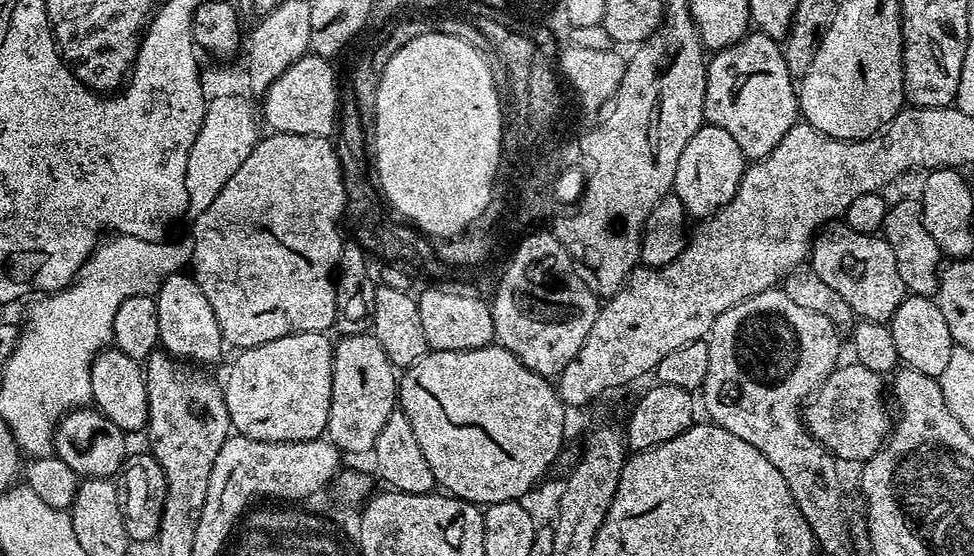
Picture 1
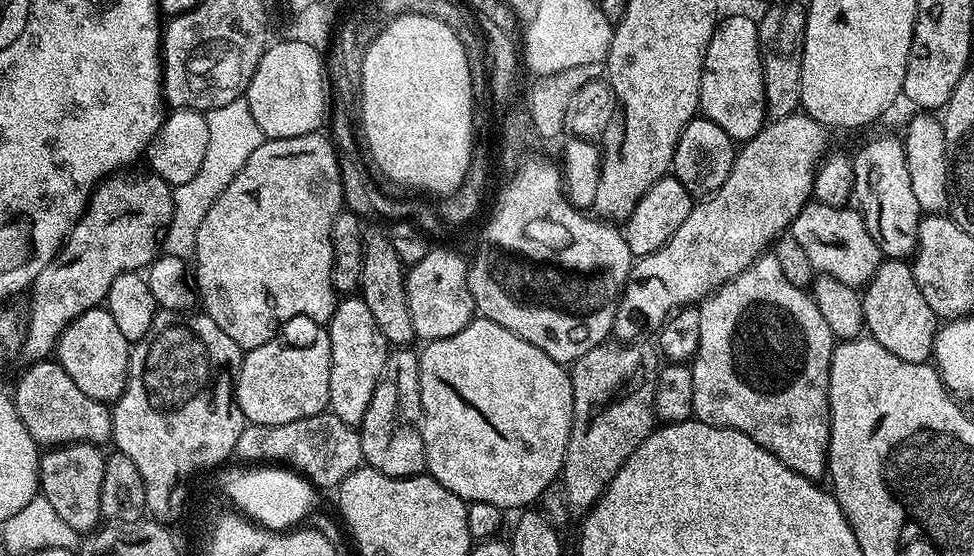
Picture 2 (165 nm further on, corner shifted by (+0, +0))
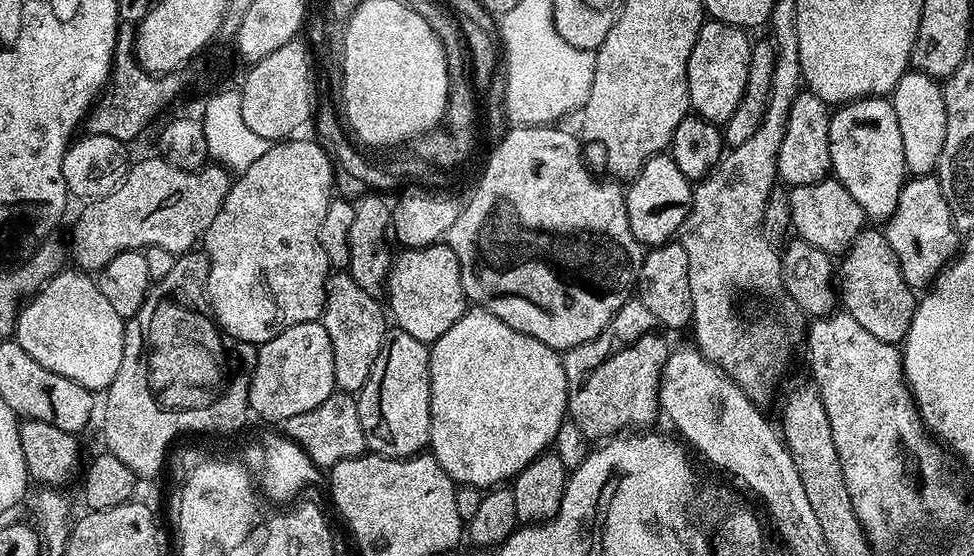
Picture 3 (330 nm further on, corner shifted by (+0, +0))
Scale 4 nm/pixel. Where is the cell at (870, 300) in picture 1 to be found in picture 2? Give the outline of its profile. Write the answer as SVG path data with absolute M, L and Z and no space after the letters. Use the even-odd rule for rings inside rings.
M810 202L801 210L798 218L794 218L790 235L798 246L802 246L806 258L810 258L813 269L819 275L846 282L846 286L857 290L867 286L882 259L874 238L870 238L866 230L863 216L852 206L835 208Z

